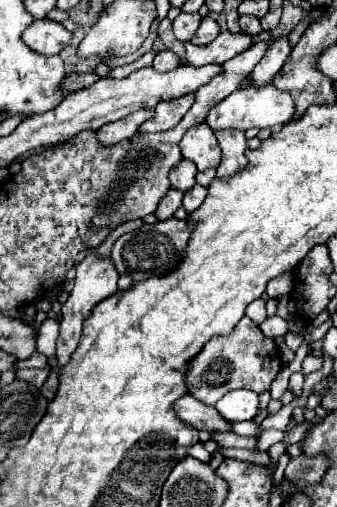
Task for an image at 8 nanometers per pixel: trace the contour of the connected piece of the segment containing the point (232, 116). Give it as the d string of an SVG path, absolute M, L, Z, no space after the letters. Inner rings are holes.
M266 85L260 89L254 87L240 87L238 91L234 91L232 95L228 95L226 99L220 101L220 105L214 105L214 109L210 109L210 113L206 115L206 123L210 125L210 129L222 131L222 129L276 129L282 127L290 117L294 115L294 101L290 97L290 93L286 91L278 91L274 85Z

